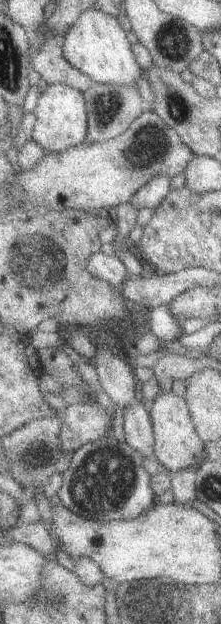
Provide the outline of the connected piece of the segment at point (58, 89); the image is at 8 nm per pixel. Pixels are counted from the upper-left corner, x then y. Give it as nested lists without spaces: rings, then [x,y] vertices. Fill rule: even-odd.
[[[52,84],[39,93],[36,114],[38,122],[33,139],[49,153],[64,152],[71,147],[80,146],[87,141],[89,135],[89,110],[85,94],[67,84]]]

